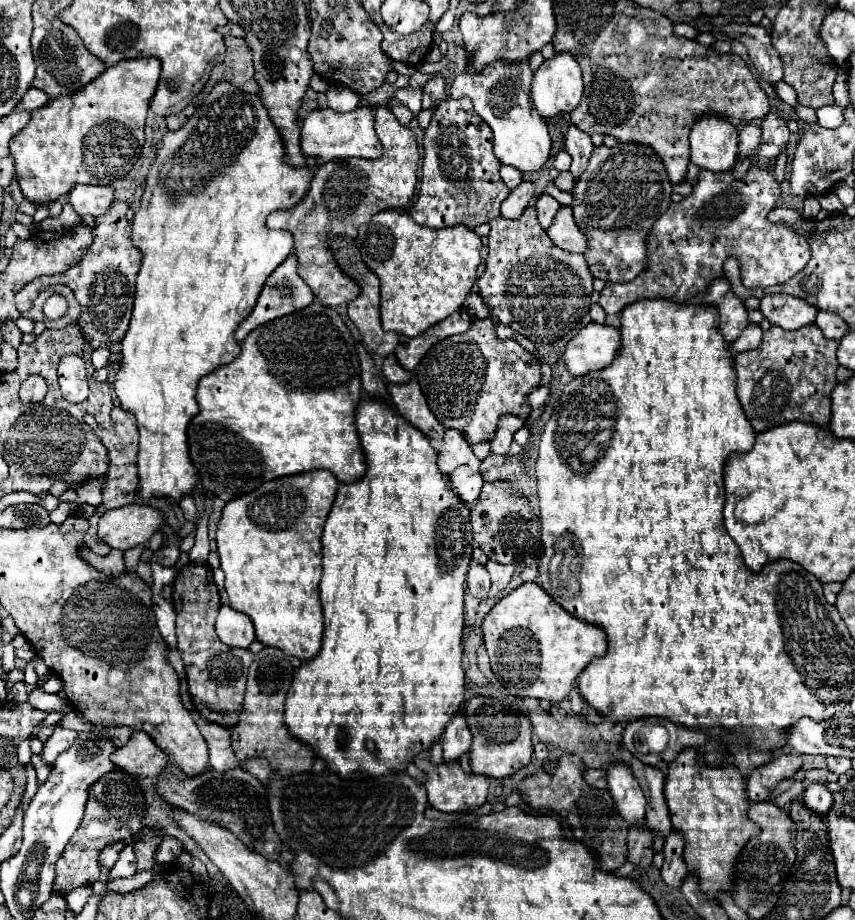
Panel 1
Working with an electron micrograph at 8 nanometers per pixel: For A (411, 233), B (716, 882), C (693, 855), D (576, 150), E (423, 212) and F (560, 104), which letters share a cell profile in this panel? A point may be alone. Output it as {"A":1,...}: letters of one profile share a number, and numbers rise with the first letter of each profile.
{"A":1,"B":2,"C":2,"D":3,"E":4,"F":5}

